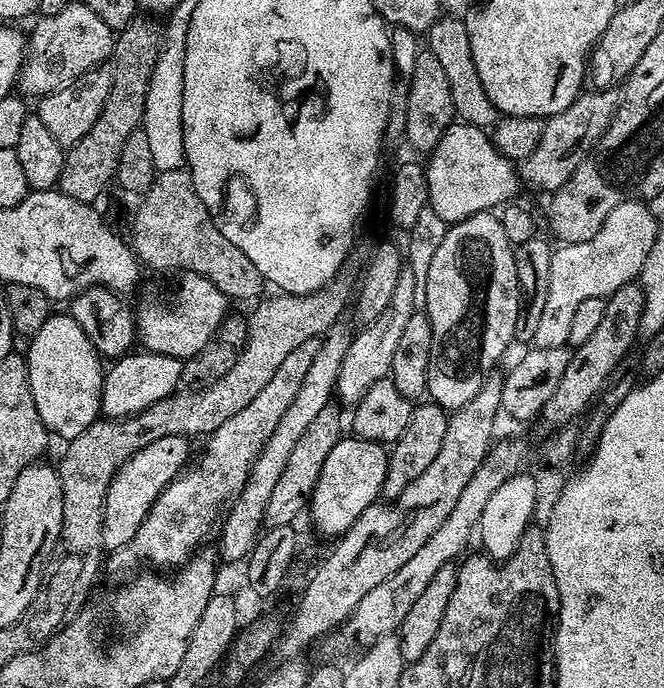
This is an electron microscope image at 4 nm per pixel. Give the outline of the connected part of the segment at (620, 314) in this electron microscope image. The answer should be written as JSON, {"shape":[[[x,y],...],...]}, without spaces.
{"shape":[[[633,282],[614,290],[614,294],[605,299],[604,305],[606,314],[602,314],[601,324],[596,327],[594,334],[590,334],[590,338],[586,338],[586,342],[575,345],[570,366],[566,366],[566,372],[558,382],[558,390],[554,390],[543,406],[542,420],[548,424],[558,426],[574,419],[580,411],[583,413],[605,389],[610,372],[618,362],[625,360],[631,353],[628,351],[632,348],[632,342],[641,333],[640,319],[644,313],[644,291],[639,283]]]}

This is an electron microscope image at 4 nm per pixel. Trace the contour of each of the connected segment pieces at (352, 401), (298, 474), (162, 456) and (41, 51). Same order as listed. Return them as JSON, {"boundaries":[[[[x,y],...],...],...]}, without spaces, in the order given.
{"boundaries":[[[[405,266],[398,274],[398,282],[394,285],[394,294],[390,297],[390,303],[386,310],[378,314],[374,322],[363,325],[353,335],[350,348],[346,351],[345,358],[341,362],[341,372],[338,374],[336,389],[338,396],[348,403],[348,406],[355,406],[381,378],[389,375],[394,362],[394,353],[398,350],[398,342],[406,331],[406,325],[410,322],[410,314],[418,311],[418,293],[415,290],[415,275],[410,268]]],[[[329,406],[319,411],[314,422],[310,422],[309,428],[302,433],[302,438],[294,446],[290,453],[290,458],[279,476],[274,491],[270,494],[270,499],[266,502],[266,514],[264,515],[264,528],[286,528],[295,525],[296,519],[308,507],[314,486],[318,482],[318,474],[322,474],[322,462],[326,462],[326,457],[330,455],[330,450],[338,446],[342,438],[340,432],[340,412],[335,406]]],[[[167,436],[158,438],[158,442],[150,442],[143,450],[138,450],[134,458],[130,458],[114,474],[108,487],[106,502],[104,503],[104,517],[102,518],[102,542],[104,548],[115,550],[124,548],[134,534],[138,534],[138,526],[146,518],[150,506],[162,494],[162,490],[171,480],[175,480],[189,463],[189,437]]],[[[70,2],[66,10],[53,16],[40,16],[27,37],[24,65],[20,68],[18,88],[25,97],[39,98],[62,90],[92,68],[101,67],[111,57],[114,33],[94,10]]]]}

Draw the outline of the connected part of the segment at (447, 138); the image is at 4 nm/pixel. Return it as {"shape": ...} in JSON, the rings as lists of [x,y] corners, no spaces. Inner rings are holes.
{"shape":[[[464,121],[454,122],[429,153],[425,168],[429,206],[447,225],[509,203],[522,186],[515,163],[501,155],[489,133]]]}

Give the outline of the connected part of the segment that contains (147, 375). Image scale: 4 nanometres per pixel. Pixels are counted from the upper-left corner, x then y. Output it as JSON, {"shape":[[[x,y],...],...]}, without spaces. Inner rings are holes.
{"shape":[[[149,352],[131,353],[125,358],[117,359],[111,366],[105,371],[102,398],[100,399],[101,413],[113,420],[120,420],[124,416],[132,416],[134,413],[140,413],[144,409],[148,409],[154,402],[162,401],[166,397],[171,396],[175,390],[179,387],[179,383],[183,379],[182,367],[183,361],[174,359],[173,356],[158,355],[156,353]]]}

